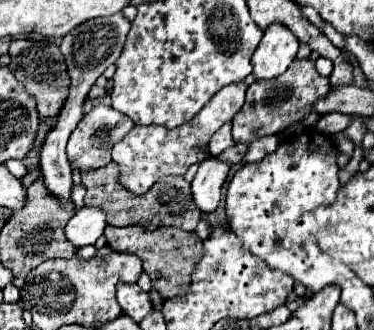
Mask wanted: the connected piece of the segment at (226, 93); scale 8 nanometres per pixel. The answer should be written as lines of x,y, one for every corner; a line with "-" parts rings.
237,82
221,88
209,104
187,124
181,124
173,130
165,126
135,126
119,144
113,146
113,162
119,166
119,182
133,194
145,194
161,176
183,176
191,164
207,160
209,154
209,140
211,136
225,124
231,122
233,116
241,110
245,102
247,84

